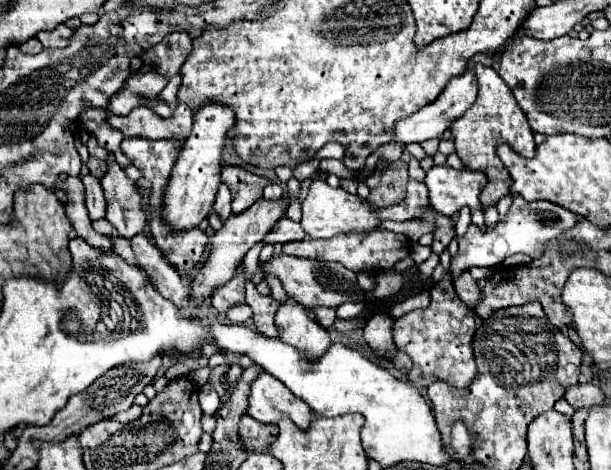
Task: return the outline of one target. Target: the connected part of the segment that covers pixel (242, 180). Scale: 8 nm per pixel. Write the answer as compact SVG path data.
M224 167L222 183L226 183L232 193L232 211L242 213L262 197L262 191L270 181L242 167Z

